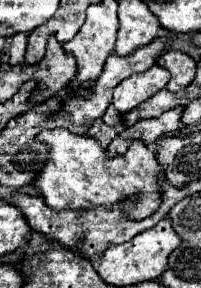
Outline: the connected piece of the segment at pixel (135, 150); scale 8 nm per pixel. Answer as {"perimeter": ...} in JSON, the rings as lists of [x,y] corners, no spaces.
{"perimeter":[[[45,130],[37,136],[39,142],[45,142],[51,152],[49,160],[43,166],[41,174],[35,180],[35,188],[41,192],[45,204],[57,212],[61,210],[91,210],[105,206],[111,210],[117,202],[137,198],[135,204],[123,204],[123,214],[129,220],[149,218],[161,204],[161,166],[155,160],[155,154],[141,142],[131,142],[127,154],[109,158],[107,152],[99,146],[97,140],[89,136],[69,134],[69,130]]]}

